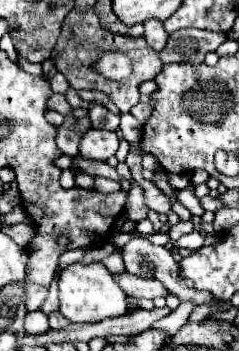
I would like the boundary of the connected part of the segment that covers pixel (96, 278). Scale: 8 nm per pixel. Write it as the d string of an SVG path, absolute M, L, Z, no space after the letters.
M69 264L59 278L59 312L69 322L101 322L105 318L117 318L127 312L127 296L111 278L111 272L103 264Z

